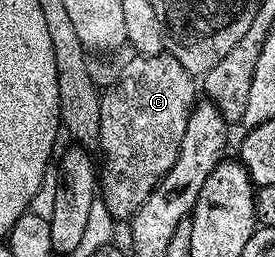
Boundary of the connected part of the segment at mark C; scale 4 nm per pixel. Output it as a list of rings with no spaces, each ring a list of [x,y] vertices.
[[[135,55],[119,71],[119,80],[108,91],[102,92],[101,133],[98,150],[103,151],[103,173],[101,169],[101,200],[115,221],[130,220],[137,208],[149,197],[151,190],[169,173],[177,153],[181,149],[181,137],[185,137],[185,125],[189,125],[191,110],[195,108],[197,96],[196,76],[191,75],[177,57],[161,55]]]

